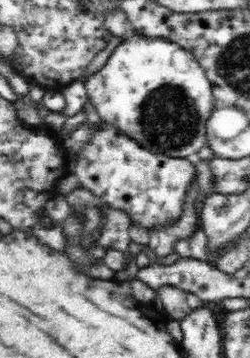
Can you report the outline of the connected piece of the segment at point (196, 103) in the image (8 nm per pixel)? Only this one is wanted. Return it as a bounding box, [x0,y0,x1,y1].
[84,32,215,159]

